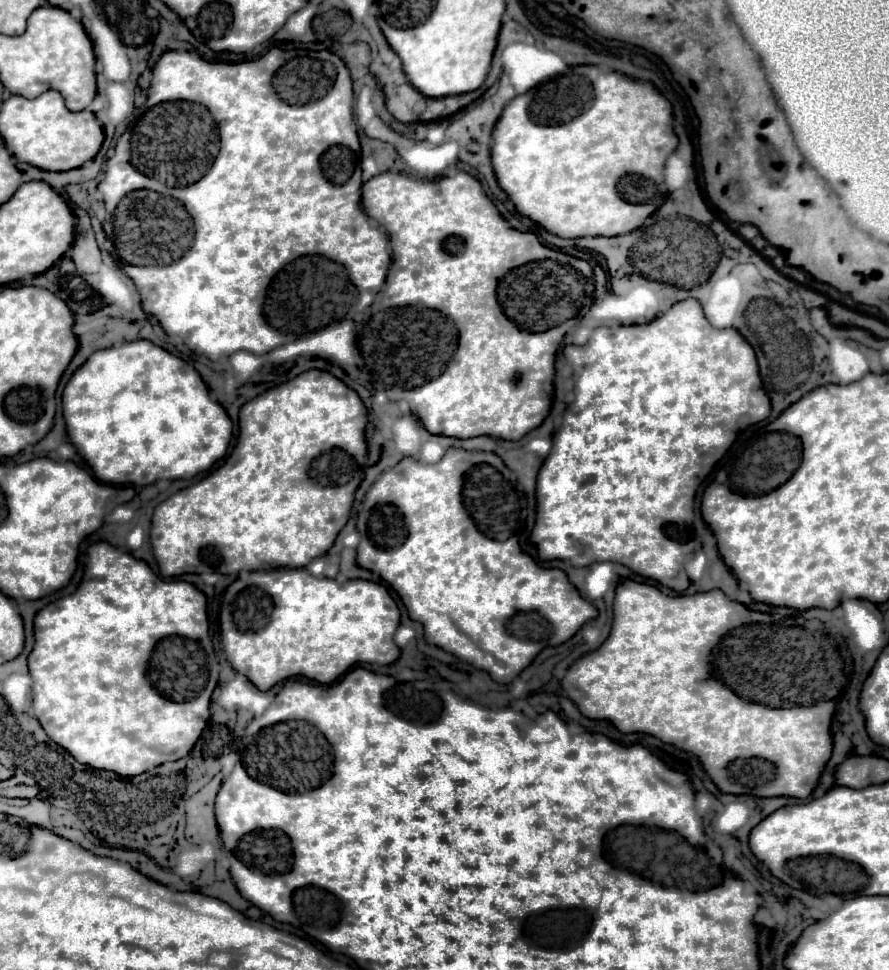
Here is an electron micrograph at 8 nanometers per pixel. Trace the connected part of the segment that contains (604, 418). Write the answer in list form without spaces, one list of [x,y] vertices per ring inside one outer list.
[[[689,298],[689,300],[677,302],[675,306],[671,306],[665,314],[661,314],[659,318],[655,318],[651,324],[631,324],[631,326],[613,326],[613,328],[601,326],[601,328],[595,328],[587,344],[583,344],[583,346],[565,346],[565,348],[563,348],[563,356],[565,356],[567,364],[573,368],[573,378],[575,378],[575,388],[573,388],[573,392],[575,392],[575,400],[573,400],[571,408],[563,414],[563,424],[561,424],[561,428],[553,434],[551,452],[545,456],[543,466],[541,466],[541,470],[539,470],[539,476],[537,476],[537,480],[539,480],[539,486],[537,486],[537,490],[535,490],[535,496],[537,496],[537,510],[535,510],[535,526],[533,526],[533,530],[531,530],[529,542],[535,544],[537,554],[539,554],[541,560],[567,560],[567,562],[571,562],[573,566],[589,566],[589,564],[593,564],[593,562],[605,562],[605,560],[609,560],[609,562],[619,562],[619,564],[627,566],[631,572],[635,572],[635,574],[639,574],[639,576],[653,578],[653,580],[661,582],[663,586],[669,586],[669,588],[673,588],[673,590],[677,590],[677,592],[683,592],[683,590],[689,586],[689,578],[687,578],[687,574],[685,574],[685,562],[691,558],[691,554],[685,552],[687,541],[679,542],[676,541],[675,538],[671,538],[671,536],[667,534],[667,528],[669,528],[669,526],[677,526],[677,524],[691,524],[693,496],[695,496],[699,484],[705,480],[707,472],[711,472],[711,468],[715,466],[715,462],[723,458],[723,454],[729,450],[731,442],[735,440],[735,434],[737,434],[737,420],[739,420],[741,416],[747,416],[747,414],[753,416],[753,418],[759,416],[757,420],[765,420],[765,418],[769,416],[769,412],[771,412],[769,398],[767,398],[767,394],[765,394],[763,388],[761,388],[761,378],[759,378],[759,370],[757,370],[757,366],[755,366],[755,354],[751,354],[751,346],[747,346],[747,342],[743,342],[743,336],[741,336],[735,328],[725,328],[725,330],[713,328],[713,326],[707,322],[707,318],[703,316],[701,304],[699,304],[697,300],[693,300],[693,298]]]

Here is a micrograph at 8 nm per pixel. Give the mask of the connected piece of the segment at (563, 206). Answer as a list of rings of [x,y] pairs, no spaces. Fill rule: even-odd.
[[[573,66],[565,74],[545,80],[539,84],[539,88],[529,90],[527,94],[521,94],[513,98],[503,114],[499,116],[495,128],[493,128],[493,144],[491,144],[491,164],[495,170],[495,178],[499,186],[507,192],[509,200],[515,204],[517,212],[527,216],[529,220],[543,226],[547,232],[561,236],[561,238],[583,238],[583,236],[619,236],[627,234],[631,230],[637,230],[667,198],[667,188],[663,184],[663,162],[665,158],[675,150],[677,138],[671,128],[671,104],[655,90],[649,82],[637,82],[633,78],[627,78],[619,72],[601,72],[597,66]]]

